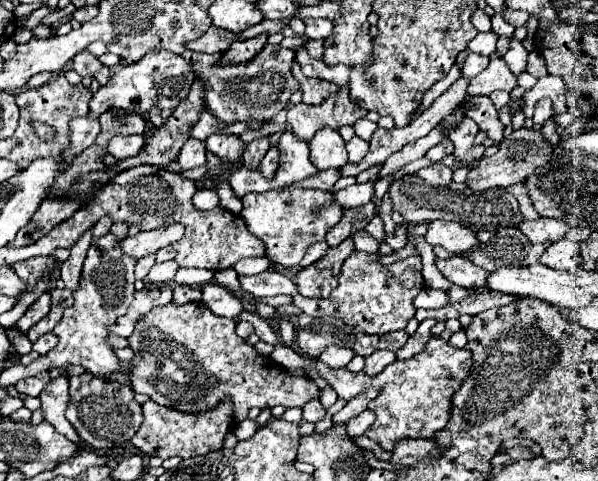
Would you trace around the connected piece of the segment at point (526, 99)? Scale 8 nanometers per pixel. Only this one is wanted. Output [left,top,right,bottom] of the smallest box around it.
[523,76,567,120]

